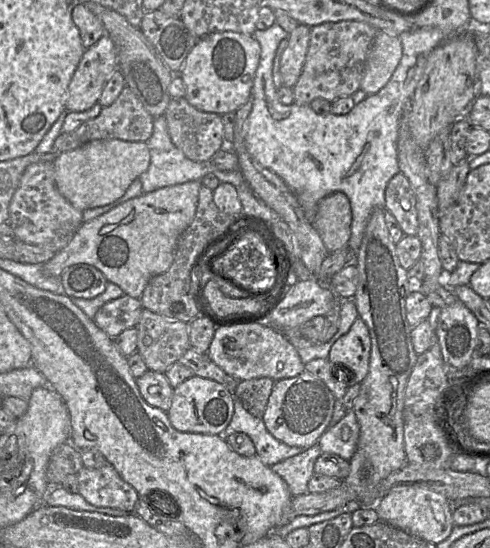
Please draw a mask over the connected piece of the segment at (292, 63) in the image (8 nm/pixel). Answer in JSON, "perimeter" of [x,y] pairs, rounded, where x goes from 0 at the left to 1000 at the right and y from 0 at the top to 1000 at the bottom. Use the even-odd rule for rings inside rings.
{"perimeter":[[[618,44],[588,64],[588,82],[571,108],[576,157],[598,161],[606,151],[624,106],[633,73],[633,51]]]}

